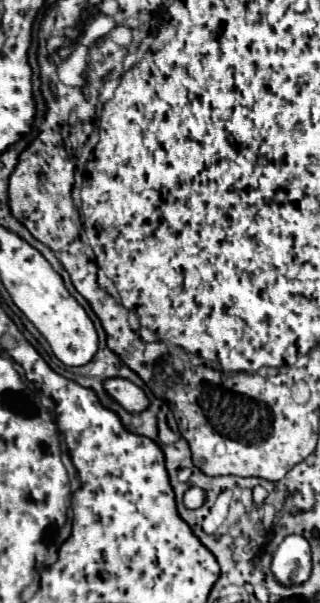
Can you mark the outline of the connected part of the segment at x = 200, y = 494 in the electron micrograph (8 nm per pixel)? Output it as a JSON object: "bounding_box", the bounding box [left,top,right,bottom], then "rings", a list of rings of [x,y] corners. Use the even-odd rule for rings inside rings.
{"bounding_box":[184,486,206,508],"rings":[[[192,486],[186,494],[184,494],[184,504],[186,508],[200,508],[206,500],[206,490],[198,488],[198,486]]]}

